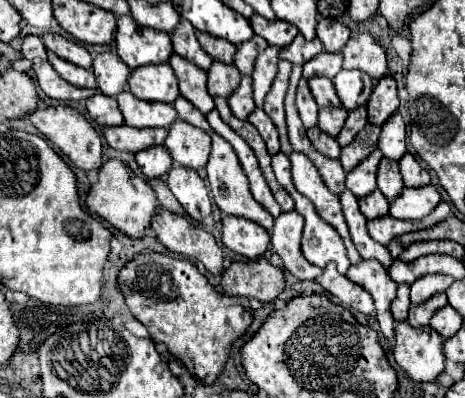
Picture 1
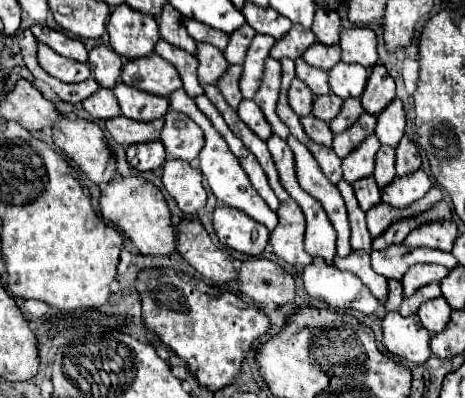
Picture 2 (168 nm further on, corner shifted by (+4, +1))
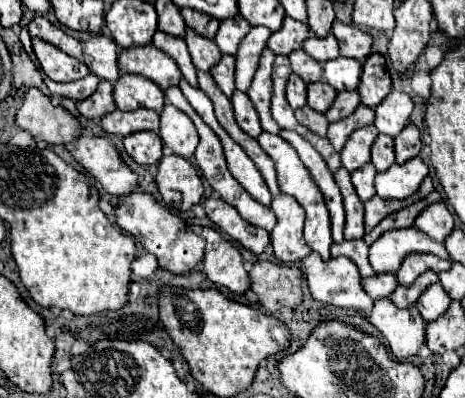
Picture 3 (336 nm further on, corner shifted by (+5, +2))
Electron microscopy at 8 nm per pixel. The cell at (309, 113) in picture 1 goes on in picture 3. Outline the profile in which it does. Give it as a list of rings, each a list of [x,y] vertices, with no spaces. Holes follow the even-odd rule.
[[[291,74],[287,82],[287,100],[293,110],[303,108],[307,104],[307,84],[297,74]]]

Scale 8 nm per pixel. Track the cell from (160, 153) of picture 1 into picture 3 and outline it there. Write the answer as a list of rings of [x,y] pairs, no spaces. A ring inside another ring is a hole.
[[[143,132],[143,134],[131,134],[123,140],[127,154],[143,166],[151,166],[157,164],[161,160],[161,150],[163,150],[163,142],[157,134],[151,132]]]

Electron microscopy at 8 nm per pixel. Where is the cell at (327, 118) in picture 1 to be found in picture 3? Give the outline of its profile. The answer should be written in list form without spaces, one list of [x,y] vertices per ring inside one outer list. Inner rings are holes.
[[[315,82],[307,86],[307,106],[325,114],[329,106],[335,102],[337,92],[327,82]]]

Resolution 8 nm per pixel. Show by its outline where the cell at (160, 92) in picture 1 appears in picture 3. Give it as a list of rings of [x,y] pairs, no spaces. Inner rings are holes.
[[[153,44],[121,50],[119,70],[125,74],[137,74],[137,76],[151,78],[161,90],[167,90],[169,86],[177,86],[181,80],[175,60],[171,60],[167,54],[163,54]]]

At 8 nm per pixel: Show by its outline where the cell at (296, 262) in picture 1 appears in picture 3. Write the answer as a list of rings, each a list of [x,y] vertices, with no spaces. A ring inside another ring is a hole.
[[[279,194],[271,202],[271,210],[277,216],[277,224],[271,232],[271,246],[277,260],[293,264],[311,254],[311,248],[303,240],[305,210],[287,194]]]

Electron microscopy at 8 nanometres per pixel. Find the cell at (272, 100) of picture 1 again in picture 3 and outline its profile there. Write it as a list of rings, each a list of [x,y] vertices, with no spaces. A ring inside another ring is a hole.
[[[269,48],[263,50],[261,54],[261,62],[259,62],[259,68],[255,72],[255,78],[253,78],[253,84],[247,92],[247,96],[251,98],[253,106],[257,108],[259,112],[259,120],[261,120],[261,126],[265,132],[271,132],[271,134],[279,134],[279,124],[271,118],[271,94],[273,94],[273,82],[271,82],[271,68],[273,68],[273,60],[275,60],[275,54],[271,54]]]

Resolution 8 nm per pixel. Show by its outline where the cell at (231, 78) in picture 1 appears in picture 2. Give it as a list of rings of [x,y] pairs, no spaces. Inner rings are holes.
[[[198,43],[196,51],[198,59],[198,81],[200,83],[216,83],[218,77],[228,69],[228,61],[224,59],[224,53],[208,43]]]

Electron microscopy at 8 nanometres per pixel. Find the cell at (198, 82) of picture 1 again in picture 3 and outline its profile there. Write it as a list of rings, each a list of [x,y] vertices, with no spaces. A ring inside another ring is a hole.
[[[155,32],[153,44],[177,62],[183,78],[195,88],[195,86],[197,86],[197,70],[195,70],[195,66],[193,66],[193,62],[191,62],[191,56],[189,56],[189,50],[187,50],[185,40],[183,40],[183,38],[169,36],[169,34],[165,34],[165,32]]]

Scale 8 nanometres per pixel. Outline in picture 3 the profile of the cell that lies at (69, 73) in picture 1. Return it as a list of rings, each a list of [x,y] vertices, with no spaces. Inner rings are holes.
[[[33,38],[33,50],[41,64],[41,70],[55,82],[73,82],[89,74],[89,68],[83,62],[63,54],[59,48],[51,46],[49,42]]]

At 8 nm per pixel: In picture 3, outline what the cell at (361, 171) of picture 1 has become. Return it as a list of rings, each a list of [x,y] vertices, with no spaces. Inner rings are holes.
[[[373,124],[359,128],[351,134],[351,138],[347,140],[347,144],[341,150],[341,162],[349,172],[365,166],[371,160],[371,146],[373,146],[377,134],[379,132],[375,130]]]

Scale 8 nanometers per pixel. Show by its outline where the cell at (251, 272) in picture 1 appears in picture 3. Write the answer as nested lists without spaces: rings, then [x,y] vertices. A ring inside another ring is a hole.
[[[269,260],[255,262],[251,272],[251,290],[267,314],[279,312],[281,306],[295,308],[301,300],[301,270],[295,264],[273,264]]]

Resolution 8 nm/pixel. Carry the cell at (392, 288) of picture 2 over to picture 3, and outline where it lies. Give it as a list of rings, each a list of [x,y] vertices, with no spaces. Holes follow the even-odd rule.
[[[375,274],[375,278],[363,278],[363,288],[367,294],[377,300],[377,298],[391,298],[395,288],[399,286],[395,274]]]

